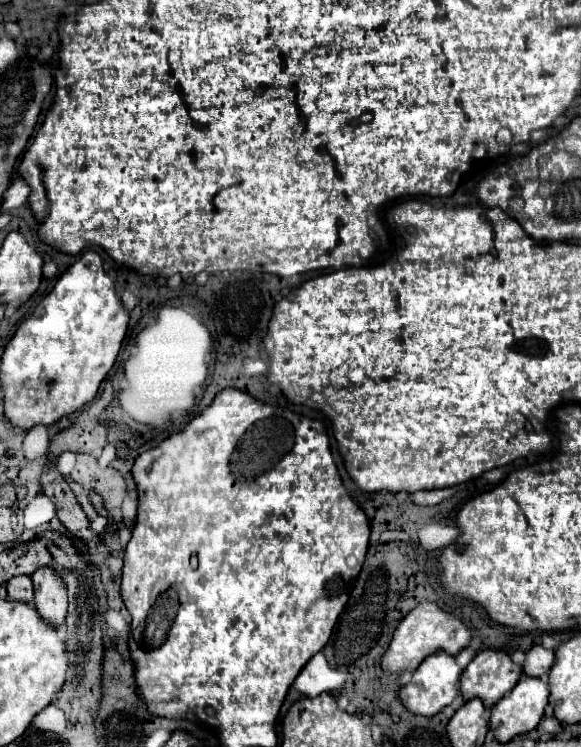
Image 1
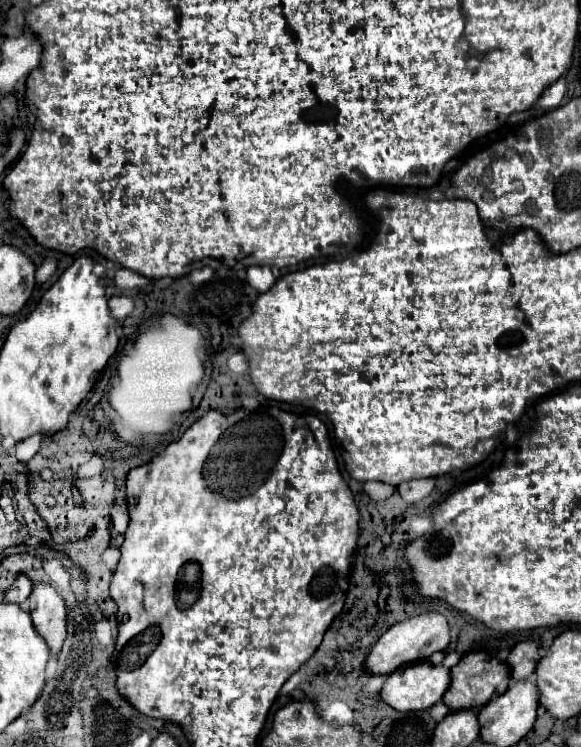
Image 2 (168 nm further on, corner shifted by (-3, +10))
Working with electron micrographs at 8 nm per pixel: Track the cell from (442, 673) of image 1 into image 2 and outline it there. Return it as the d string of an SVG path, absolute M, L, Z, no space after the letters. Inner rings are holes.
M421 661L389 675L381 699L397 711L423 711L441 701L449 689L451 671L445 665Z

